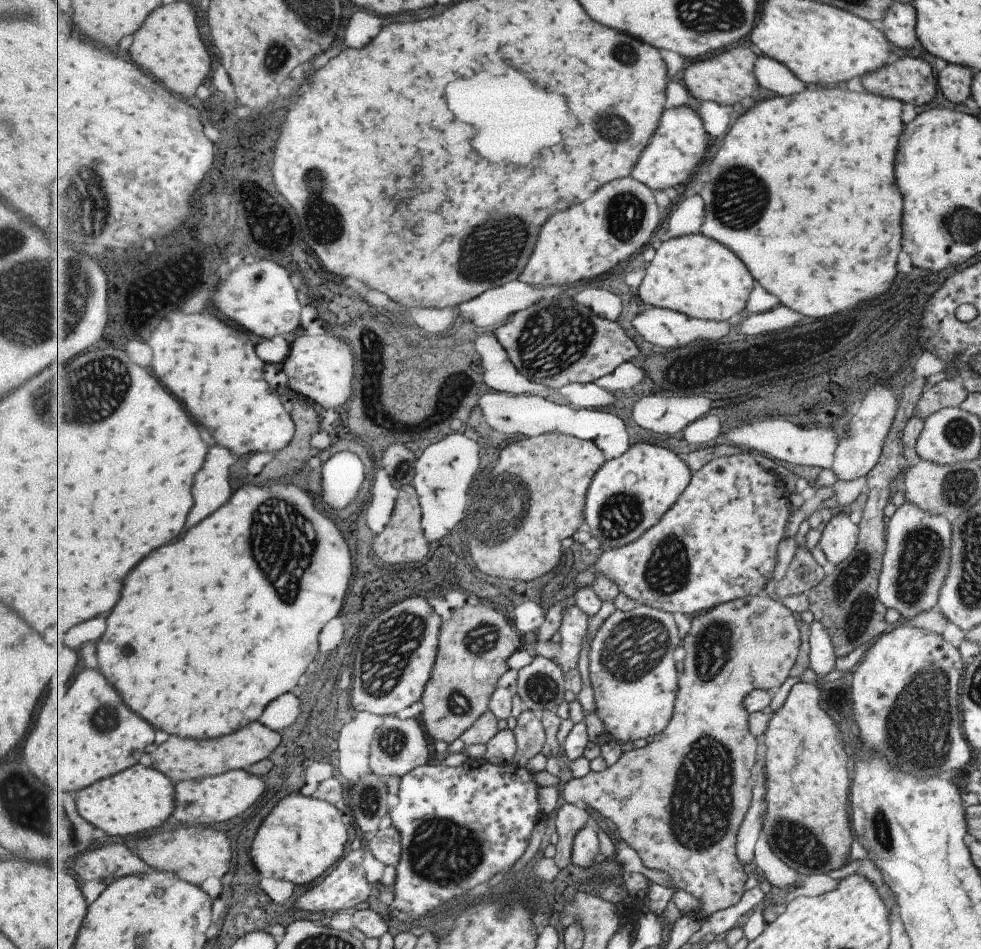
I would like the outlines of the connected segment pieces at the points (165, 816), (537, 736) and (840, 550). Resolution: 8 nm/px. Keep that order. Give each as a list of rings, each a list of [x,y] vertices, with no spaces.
[[[139,763],[84,788],[75,796],[81,816],[94,824],[99,833],[123,838],[159,828],[173,817],[177,804],[174,781],[155,767],[145,767]]]
[[[526,709],[516,717],[513,729],[517,740],[517,752],[511,760],[519,768],[527,766],[530,758],[542,753],[547,742],[547,734],[541,715]]]
[[[841,510],[832,512],[818,540],[819,548],[830,567],[845,562],[849,554],[853,554],[851,550],[857,538],[857,526],[851,524],[849,518],[841,514]]]

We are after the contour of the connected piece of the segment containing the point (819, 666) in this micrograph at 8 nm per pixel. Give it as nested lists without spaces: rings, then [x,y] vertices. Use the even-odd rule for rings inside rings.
[[[813,621],[811,624],[808,644],[810,645],[810,653],[808,654],[809,668],[817,676],[825,676],[831,668],[834,668],[836,656],[834,655],[834,648],[832,647],[830,637],[820,622]]]

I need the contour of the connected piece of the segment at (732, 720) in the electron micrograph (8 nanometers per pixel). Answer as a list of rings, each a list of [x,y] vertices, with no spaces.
[[[760,594],[756,596],[745,596],[739,600],[731,600],[729,604],[723,604],[719,608],[713,608],[711,612],[699,616],[693,620],[693,628],[691,632],[684,636],[682,644],[686,658],[684,659],[683,672],[679,676],[679,696],[678,704],[675,707],[674,719],[667,726],[665,732],[661,732],[651,744],[641,749],[633,749],[625,752],[617,764],[606,768],[601,772],[591,772],[581,779],[571,779],[561,790],[561,796],[568,802],[579,804],[583,802],[587,807],[591,807],[598,811],[611,826],[615,827],[617,834],[623,840],[623,844],[634,849],[638,856],[642,859],[644,866],[651,870],[661,870],[671,877],[674,890],[686,890],[695,898],[701,901],[702,907],[696,913],[697,918],[701,921],[715,915],[721,910],[731,908],[735,904],[741,902],[743,894],[745,894],[745,884],[750,876],[743,870],[743,864],[738,858],[738,839],[739,830],[741,830],[743,822],[746,820],[747,814],[750,812],[754,800],[754,788],[751,788],[751,776],[753,776],[753,764],[761,758],[763,749],[757,738],[753,736],[753,732],[749,730],[750,713],[746,708],[747,696],[751,695],[756,689],[775,690],[779,686],[783,686],[791,674],[791,668],[797,664],[799,658],[799,650],[801,650],[801,632],[799,632],[799,622],[793,616],[790,608],[783,604],[783,600],[774,596]]]

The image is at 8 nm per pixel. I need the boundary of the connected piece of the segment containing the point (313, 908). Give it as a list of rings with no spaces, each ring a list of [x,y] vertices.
[[[366,848],[351,850],[339,860],[339,864],[325,876],[323,882],[315,884],[313,888],[309,888],[297,898],[295,908],[297,910],[314,912],[322,912],[324,915],[335,915],[335,910],[351,910],[357,908],[359,904],[363,904],[371,894],[373,894],[373,886],[367,880],[367,872],[365,872],[365,852]]]

